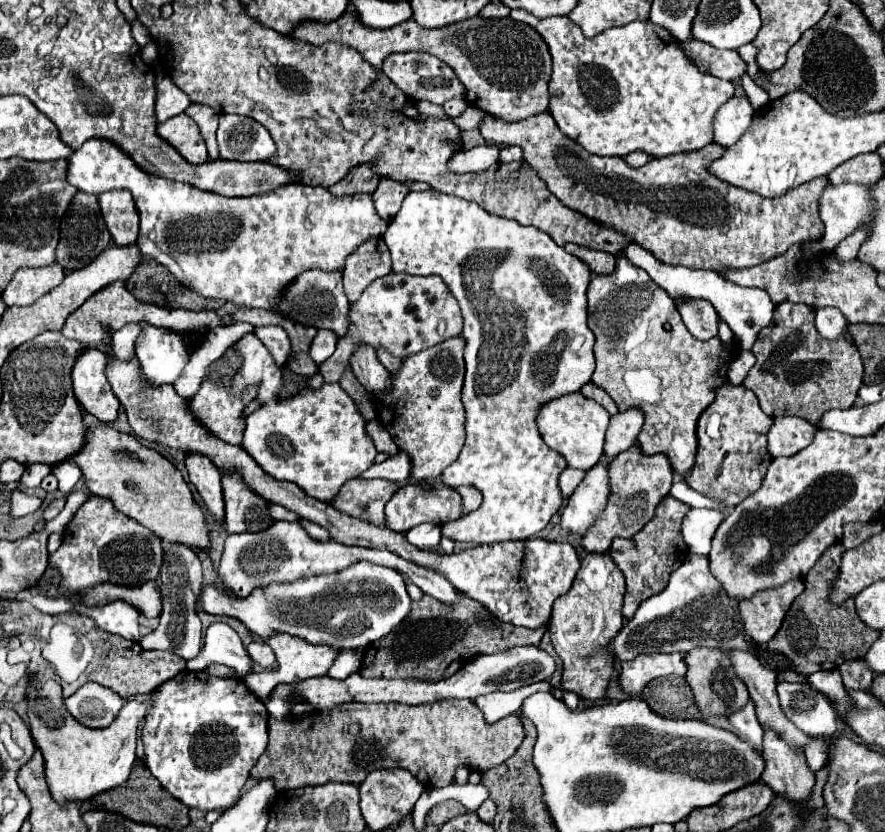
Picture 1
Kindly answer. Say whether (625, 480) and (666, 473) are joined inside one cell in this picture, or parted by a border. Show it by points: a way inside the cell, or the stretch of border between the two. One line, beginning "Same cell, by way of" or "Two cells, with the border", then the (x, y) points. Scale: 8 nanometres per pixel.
Same cell, by way of (646, 472)

